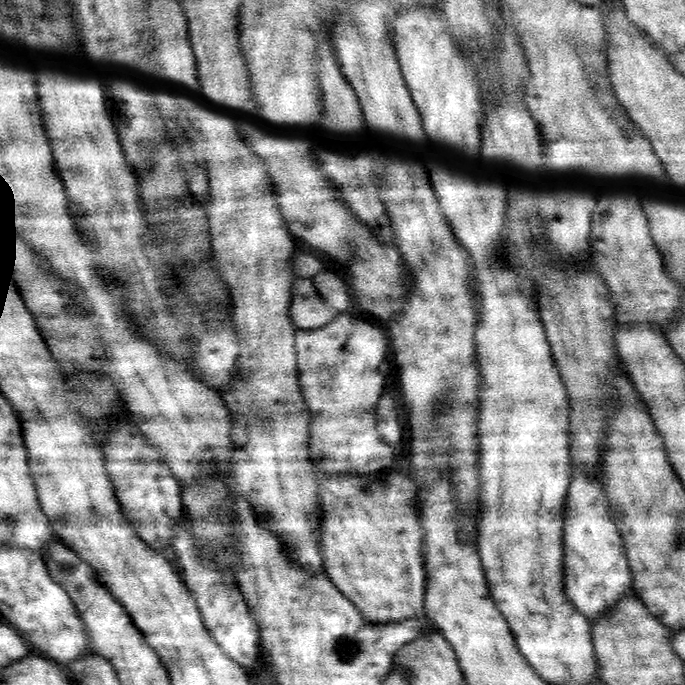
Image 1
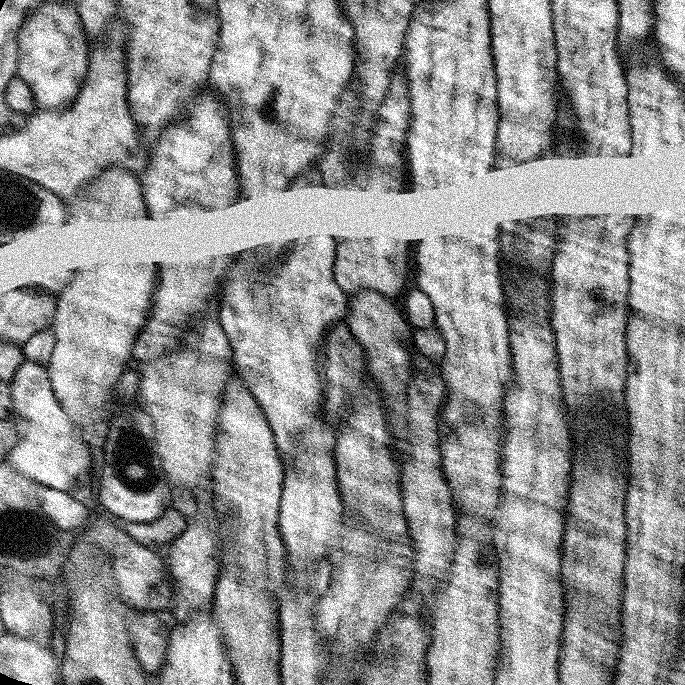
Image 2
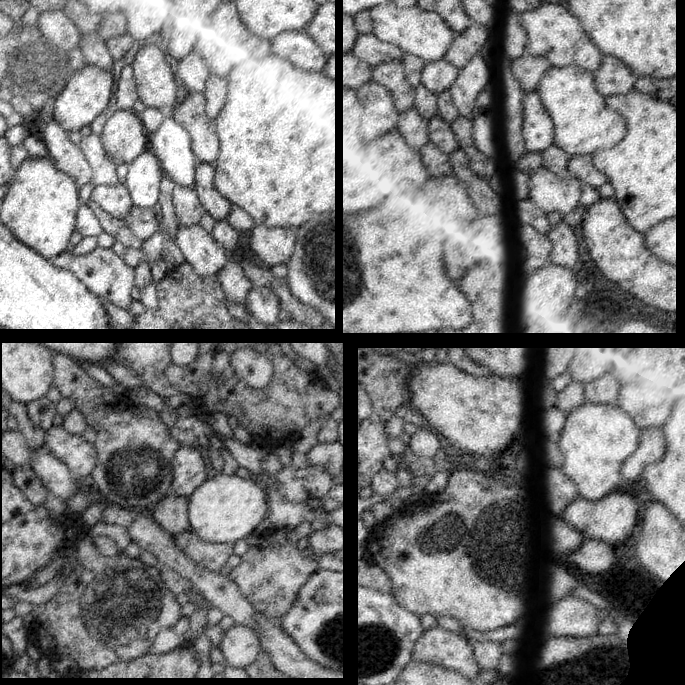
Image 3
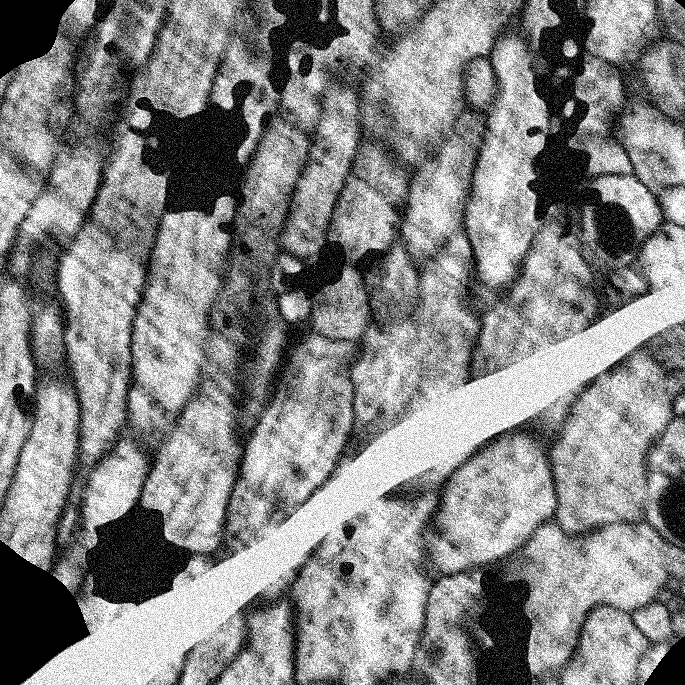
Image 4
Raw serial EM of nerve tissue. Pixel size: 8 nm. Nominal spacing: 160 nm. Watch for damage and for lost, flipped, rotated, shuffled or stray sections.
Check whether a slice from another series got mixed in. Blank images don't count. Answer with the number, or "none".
3

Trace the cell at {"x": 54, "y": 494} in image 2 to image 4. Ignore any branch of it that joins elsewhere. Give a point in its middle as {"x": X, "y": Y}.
{"x": 679, "y": 206}

